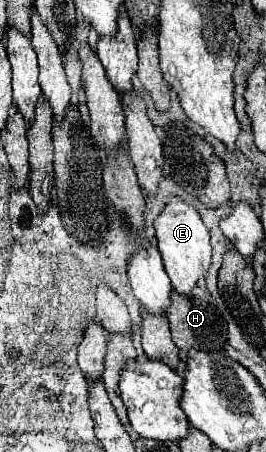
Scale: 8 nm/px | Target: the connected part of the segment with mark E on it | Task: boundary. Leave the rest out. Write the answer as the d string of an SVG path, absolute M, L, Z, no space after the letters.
M172 198L164 212L154 222L156 226L156 238L158 238L158 250L164 260L166 274L172 282L172 288L180 292L182 296L190 296L192 290L198 286L202 278L206 278L208 268L212 264L212 248L210 248L210 234L204 226L200 214L188 206L186 202Z

